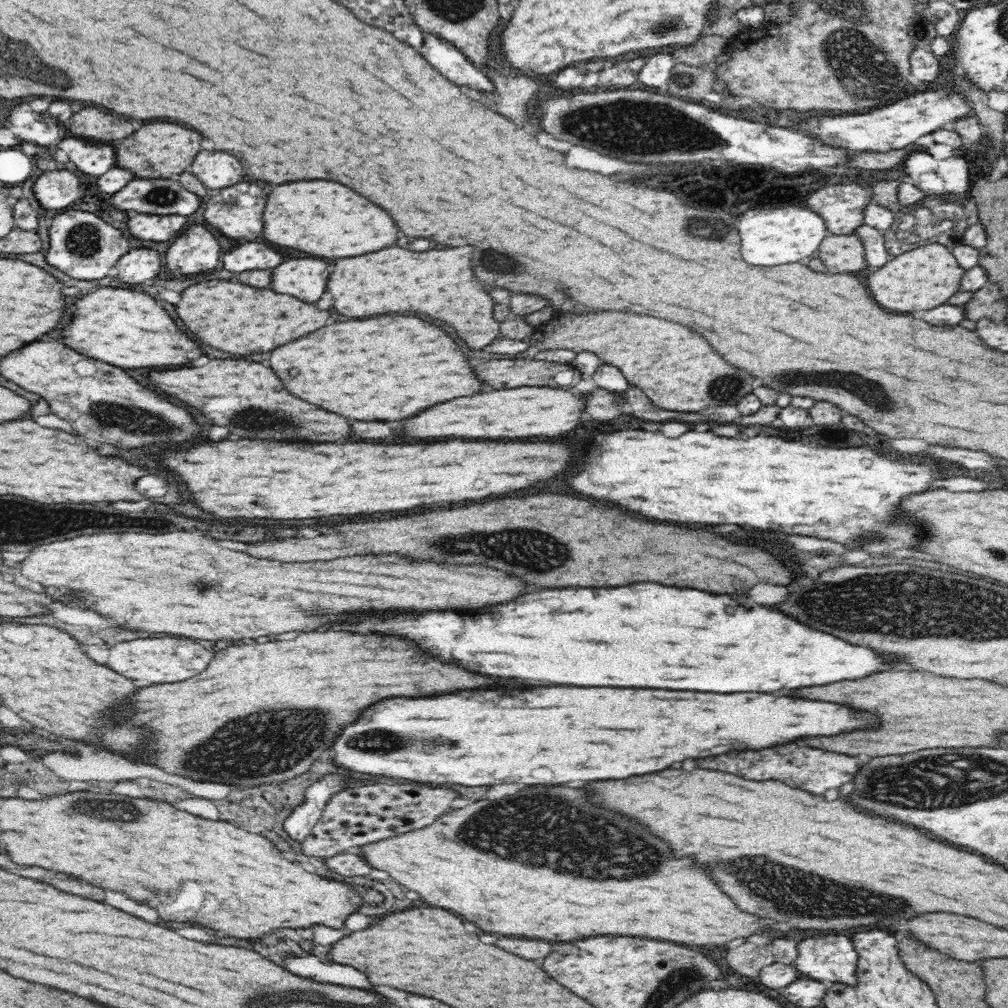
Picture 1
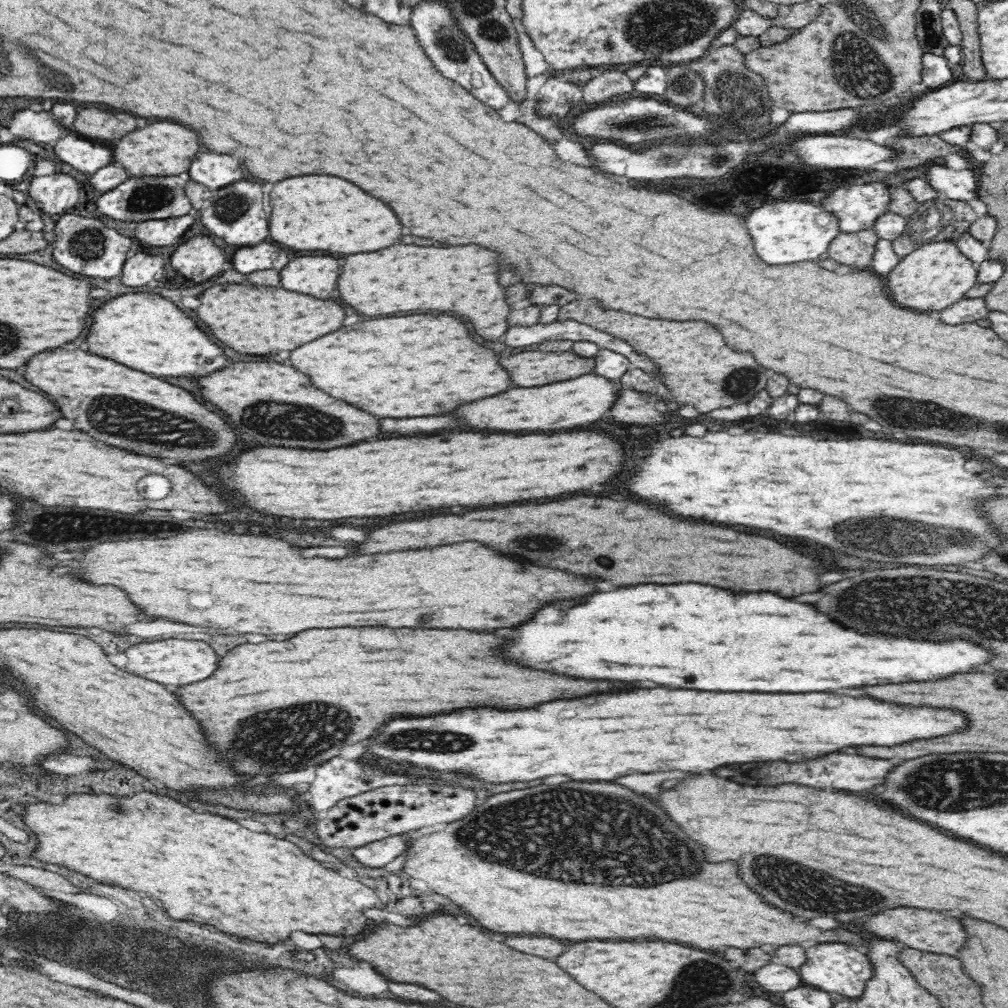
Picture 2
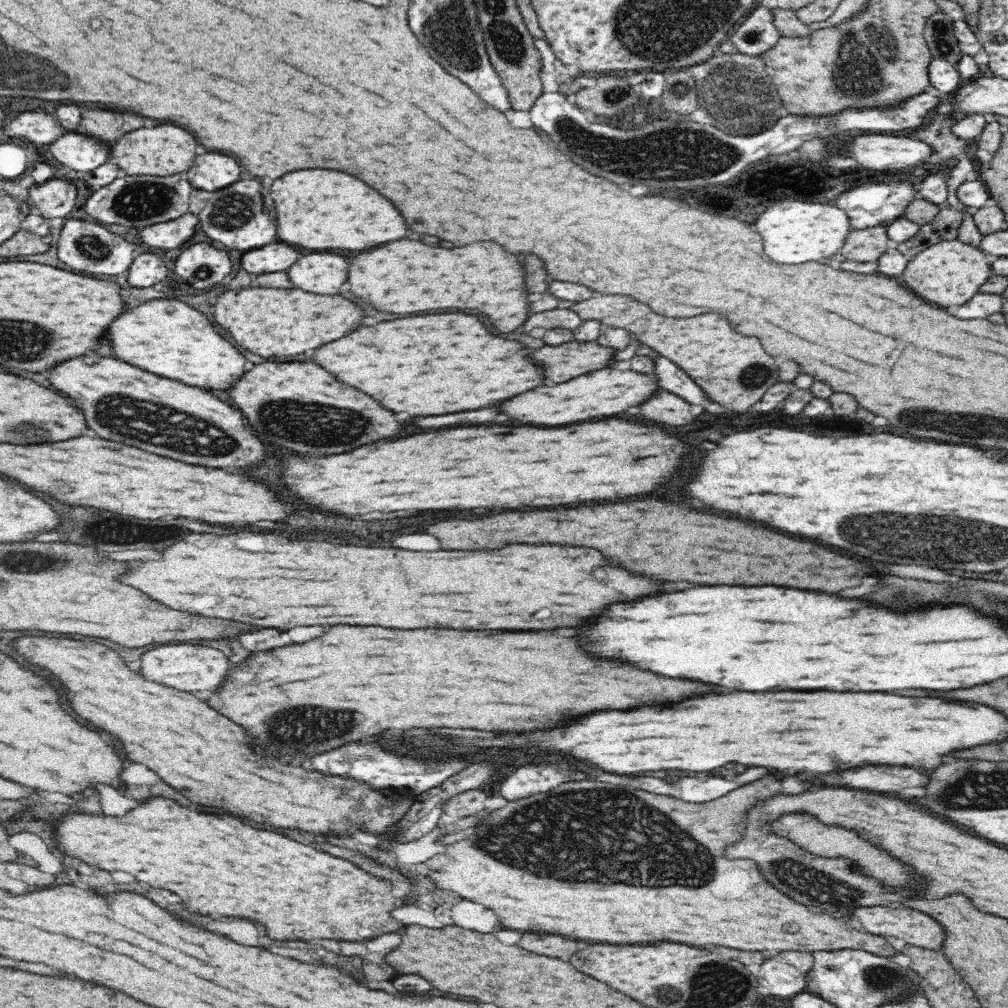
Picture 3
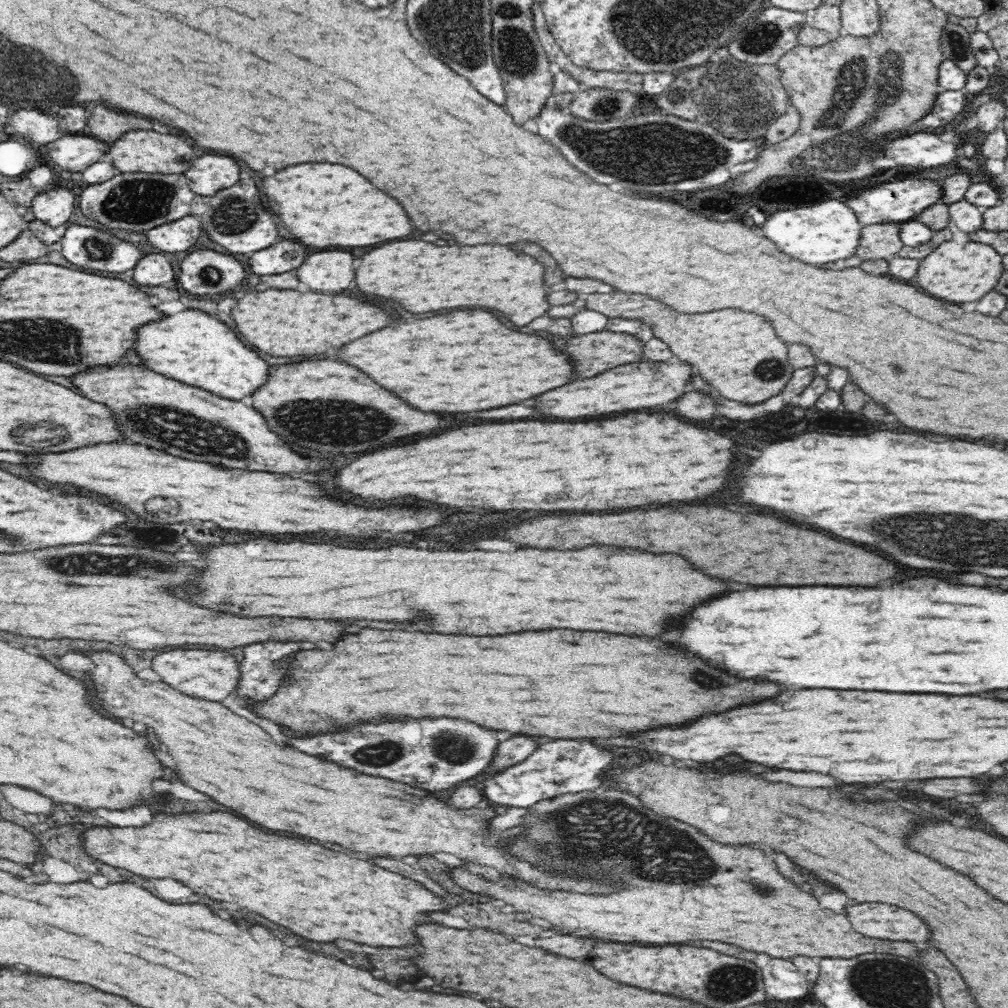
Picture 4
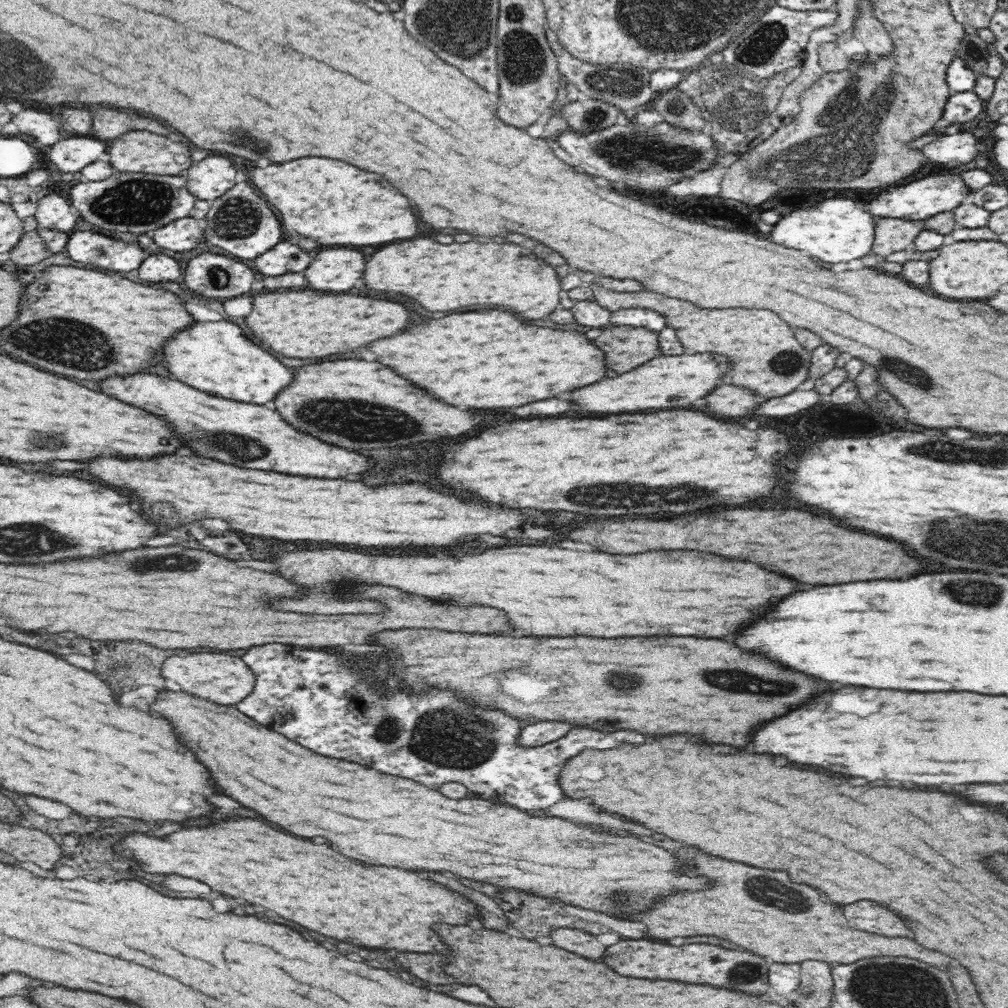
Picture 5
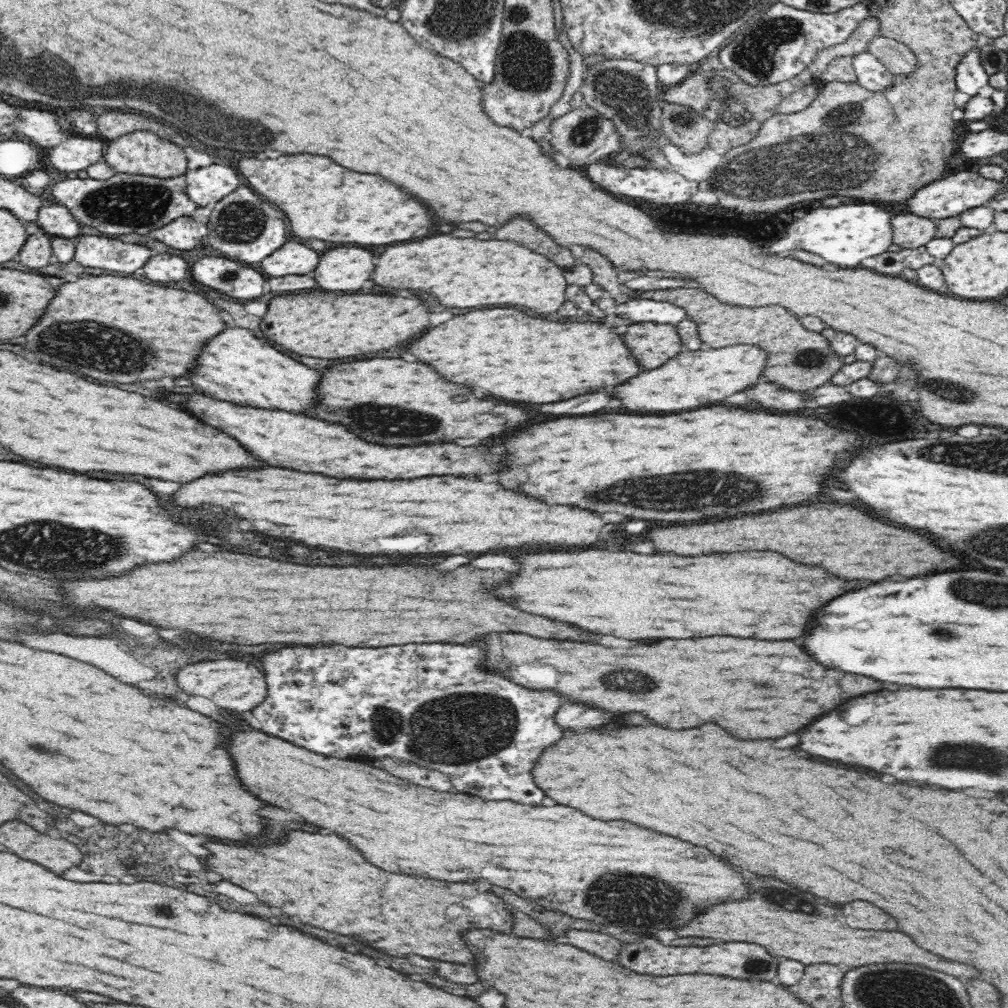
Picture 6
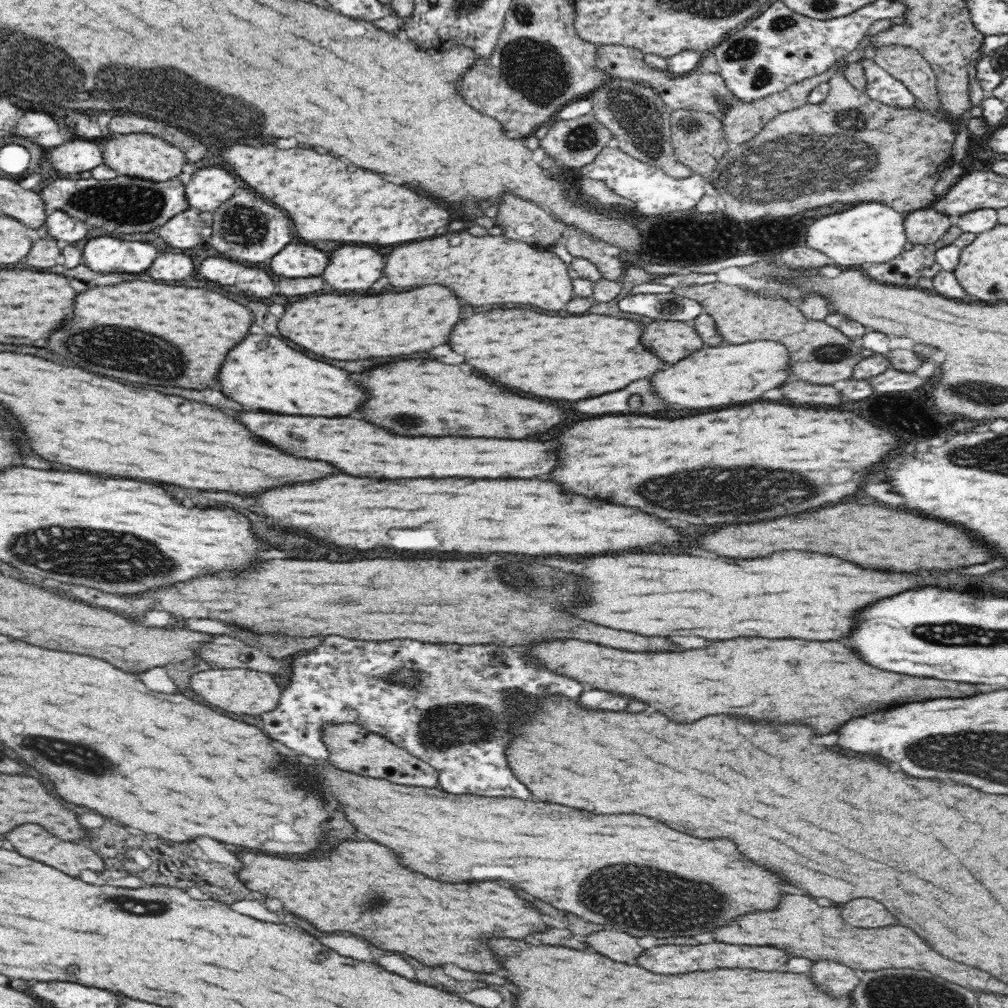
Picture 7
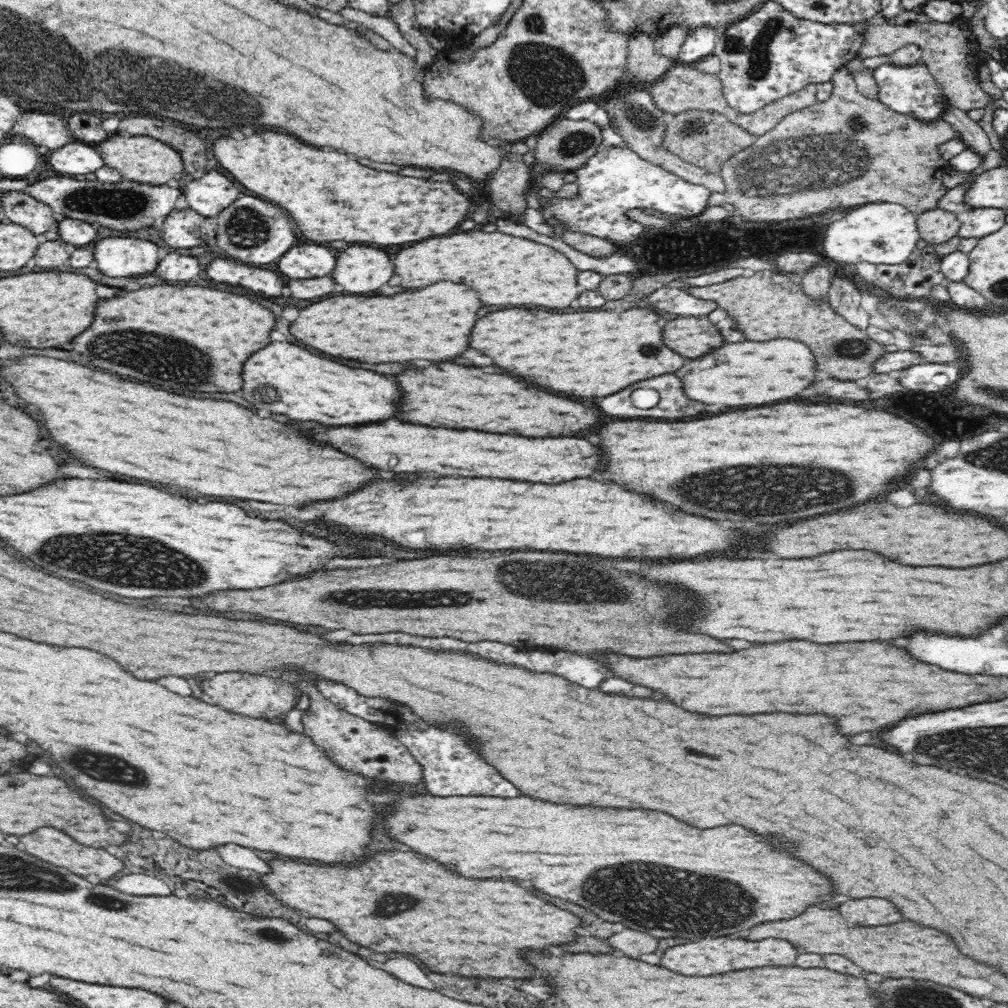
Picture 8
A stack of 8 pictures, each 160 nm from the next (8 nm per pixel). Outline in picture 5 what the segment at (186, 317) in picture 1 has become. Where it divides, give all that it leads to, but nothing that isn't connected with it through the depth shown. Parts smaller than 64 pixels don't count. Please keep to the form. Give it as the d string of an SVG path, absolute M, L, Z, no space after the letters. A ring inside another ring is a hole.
M314 290L270 292L252 298L252 312L245 316L252 334L274 352L288 358L324 358L366 346L376 338L408 328L408 310L398 302L372 300L352 294L324 294Z

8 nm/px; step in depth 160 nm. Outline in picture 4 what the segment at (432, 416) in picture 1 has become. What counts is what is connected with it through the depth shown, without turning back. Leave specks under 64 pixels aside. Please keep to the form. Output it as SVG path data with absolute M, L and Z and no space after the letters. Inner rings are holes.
M672 360L672 364L666 362L640 361L622 366L616 366L604 374L598 374L594 378L586 380L574 380L566 386L560 386L556 390L550 390L546 394L540 394L534 400L534 408L546 416L546 418L558 418L558 420L572 420L572 418L584 418L584 416L598 416L598 414L610 414L610 412L624 412L624 410L640 410L640 408L652 408L660 404L668 404L688 392L688 380L694 372L692 366L682 364L678 360Z

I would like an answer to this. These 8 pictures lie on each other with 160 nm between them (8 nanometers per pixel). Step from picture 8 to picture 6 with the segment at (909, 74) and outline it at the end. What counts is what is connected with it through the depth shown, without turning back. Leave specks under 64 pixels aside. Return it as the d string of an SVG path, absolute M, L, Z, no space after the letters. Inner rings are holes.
M870 51L850 56L857 82L868 90L884 90L892 84L893 74Z

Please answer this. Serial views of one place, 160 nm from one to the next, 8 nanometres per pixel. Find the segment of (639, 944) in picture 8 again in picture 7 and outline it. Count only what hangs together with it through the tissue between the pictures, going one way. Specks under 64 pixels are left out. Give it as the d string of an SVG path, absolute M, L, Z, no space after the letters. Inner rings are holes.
M625 930L595 931L586 938L586 944L596 952L624 964L636 964L636 958L642 954L638 946L638 938L628 934Z

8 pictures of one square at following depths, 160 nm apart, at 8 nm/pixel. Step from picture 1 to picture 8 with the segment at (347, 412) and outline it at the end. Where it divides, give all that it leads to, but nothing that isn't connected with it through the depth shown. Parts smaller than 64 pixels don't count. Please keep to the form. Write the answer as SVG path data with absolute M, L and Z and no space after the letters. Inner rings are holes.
M632 305L632 310L618 310L618 312L600 310L600 312L552 314L526 308L498 310L476 320L470 332L470 348L482 352L484 356L490 356L498 368L506 370L508 374L512 372L514 378L520 374L520 378L526 380L528 376L530 382L550 388L552 392L562 392L568 396L582 396L582 398L600 398L616 394L638 380L670 374L684 366L684 358L680 358L662 344L663 322L660 322L661 315L656 310L634 308Z

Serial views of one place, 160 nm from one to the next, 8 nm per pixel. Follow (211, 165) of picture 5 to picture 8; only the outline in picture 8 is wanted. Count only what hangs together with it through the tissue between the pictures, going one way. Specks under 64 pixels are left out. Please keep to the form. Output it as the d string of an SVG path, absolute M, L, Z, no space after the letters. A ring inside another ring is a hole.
M208 172L206 176L193 179L185 185L184 198L190 205L190 209L194 210L202 217L214 217L220 212L232 205L236 198L240 197L240 190L236 188L234 182L230 182L229 178L219 172Z

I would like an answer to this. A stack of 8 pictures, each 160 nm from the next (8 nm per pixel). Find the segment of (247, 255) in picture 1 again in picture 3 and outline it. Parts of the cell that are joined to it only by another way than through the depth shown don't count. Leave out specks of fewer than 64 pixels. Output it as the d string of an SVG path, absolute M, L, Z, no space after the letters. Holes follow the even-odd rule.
M271 244L244 254L242 256L242 267L250 274L278 272L278 270L288 270L298 260L298 256L300 254L289 246Z

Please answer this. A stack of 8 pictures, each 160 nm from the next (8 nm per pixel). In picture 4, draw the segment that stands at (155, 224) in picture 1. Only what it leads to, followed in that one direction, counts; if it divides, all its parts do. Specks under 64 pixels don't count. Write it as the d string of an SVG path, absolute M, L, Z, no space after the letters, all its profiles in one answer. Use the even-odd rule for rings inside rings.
M194 214L147 231L150 244L162 252L184 252L199 242L203 235L201 221Z

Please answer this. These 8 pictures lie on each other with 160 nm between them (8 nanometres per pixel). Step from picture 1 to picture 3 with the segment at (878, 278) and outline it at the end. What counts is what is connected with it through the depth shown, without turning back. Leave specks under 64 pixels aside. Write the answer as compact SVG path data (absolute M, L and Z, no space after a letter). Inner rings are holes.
M956 239L934 244L918 252L908 262L902 280L910 290L914 290L926 302L938 306L956 306L968 302L974 294L979 293L979 289L988 281L990 275L990 265L984 260L982 251Z

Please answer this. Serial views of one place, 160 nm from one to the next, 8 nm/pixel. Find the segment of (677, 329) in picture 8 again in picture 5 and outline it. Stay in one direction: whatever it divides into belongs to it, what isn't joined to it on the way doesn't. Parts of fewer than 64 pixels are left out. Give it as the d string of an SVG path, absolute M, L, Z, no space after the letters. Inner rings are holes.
M610 325L592 334L596 334L596 338L592 342L600 350L604 350L604 354L606 354L606 368L614 370L618 374L628 372L628 370L632 370L632 368L636 368L636 366L640 366L640 364L644 364L644 362L648 362L652 358L660 357L657 333L646 328Z

